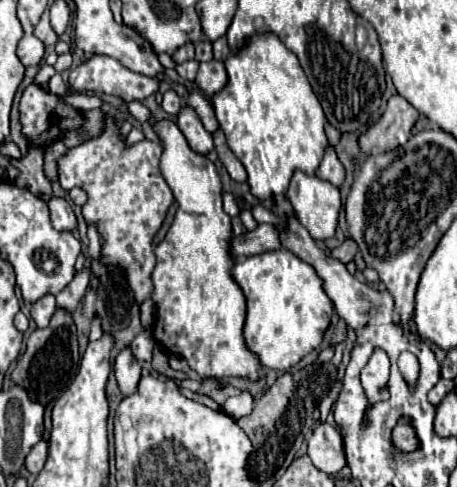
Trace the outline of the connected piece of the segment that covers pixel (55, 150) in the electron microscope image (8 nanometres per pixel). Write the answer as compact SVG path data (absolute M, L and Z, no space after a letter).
M54 140L44 150L44 174L50 182L56 180L56 160L66 152L66 146L60 140Z

